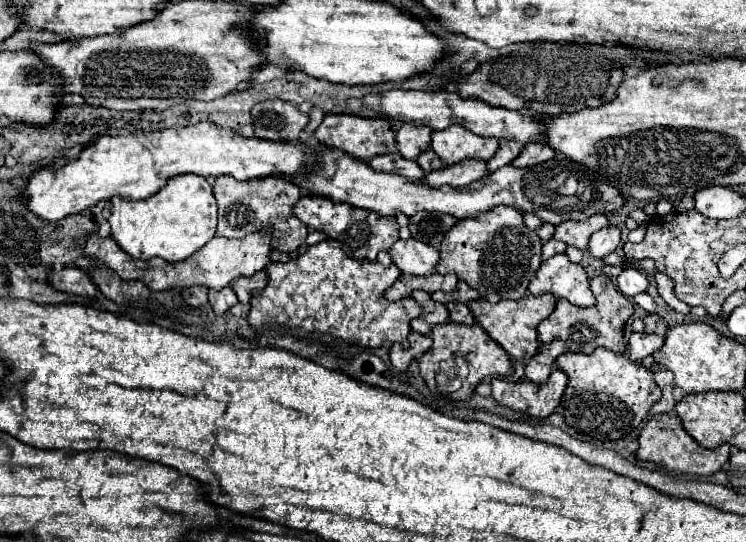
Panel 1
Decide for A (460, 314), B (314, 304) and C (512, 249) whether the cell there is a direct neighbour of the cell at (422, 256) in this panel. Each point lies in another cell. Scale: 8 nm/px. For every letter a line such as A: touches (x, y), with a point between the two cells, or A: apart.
A: apart
B: touches (397, 267)
C: touches (437, 260)

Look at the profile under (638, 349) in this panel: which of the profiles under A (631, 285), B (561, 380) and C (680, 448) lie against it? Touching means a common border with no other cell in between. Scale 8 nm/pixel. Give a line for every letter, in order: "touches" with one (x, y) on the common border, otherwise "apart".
A: apart
B: apart
C: apart

